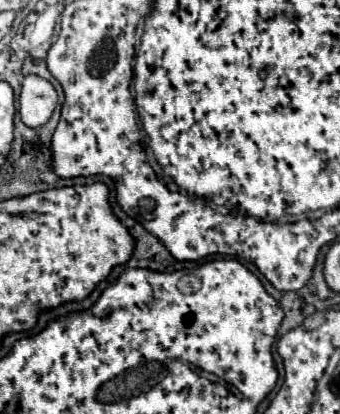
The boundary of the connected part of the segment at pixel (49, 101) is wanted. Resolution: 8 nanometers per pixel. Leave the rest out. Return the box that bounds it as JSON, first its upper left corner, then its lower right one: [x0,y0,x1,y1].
[19,75,57,127]

